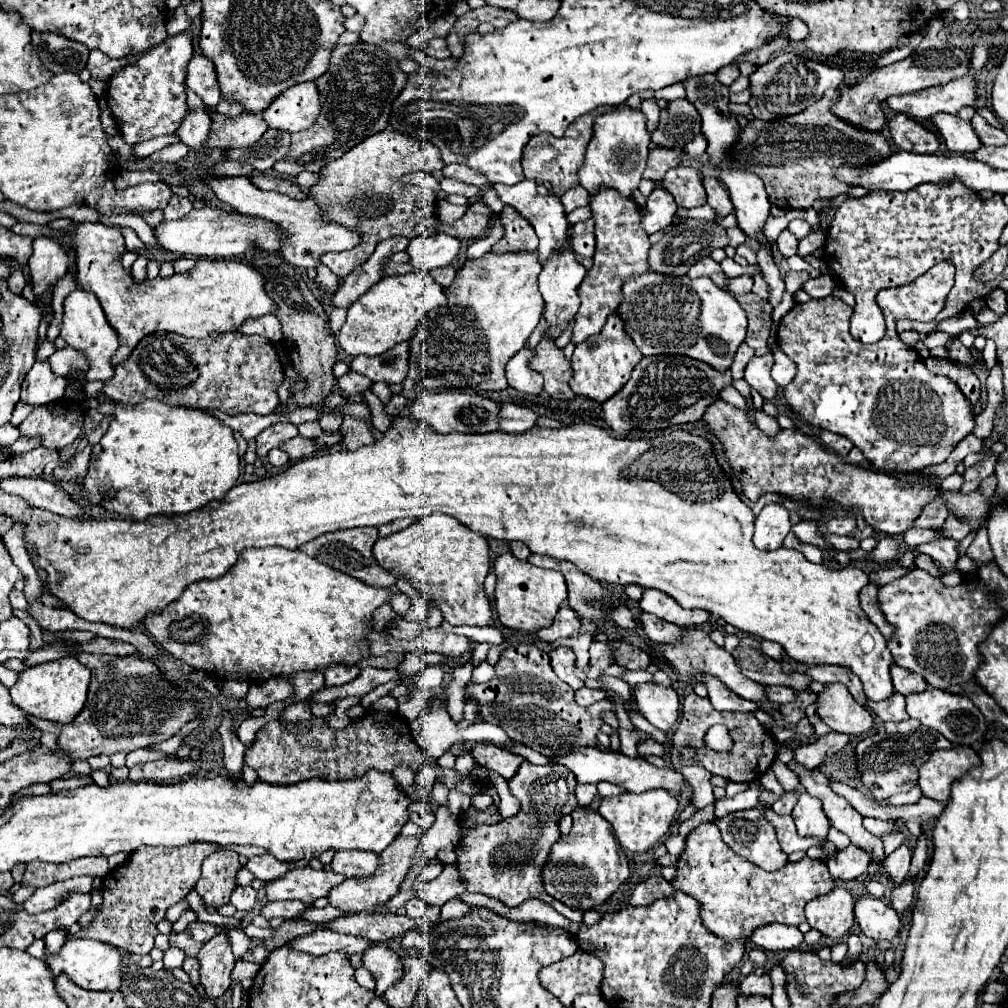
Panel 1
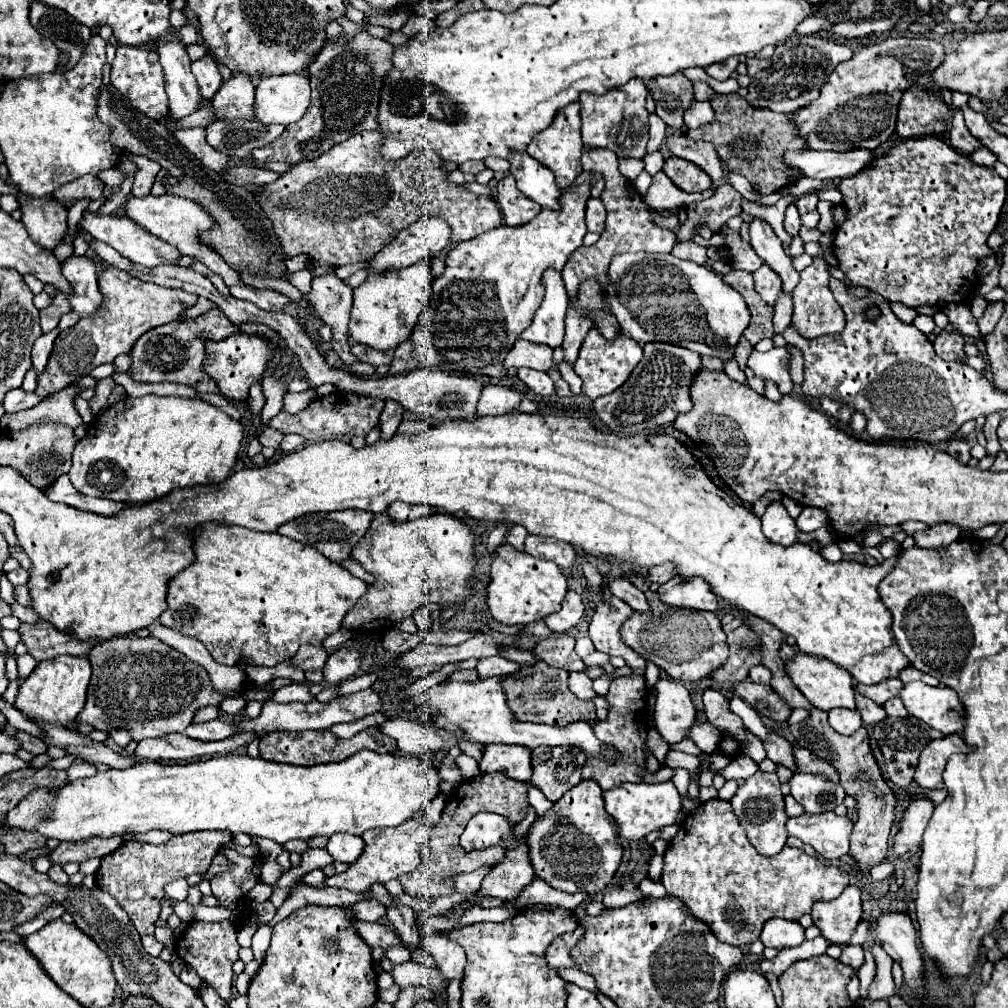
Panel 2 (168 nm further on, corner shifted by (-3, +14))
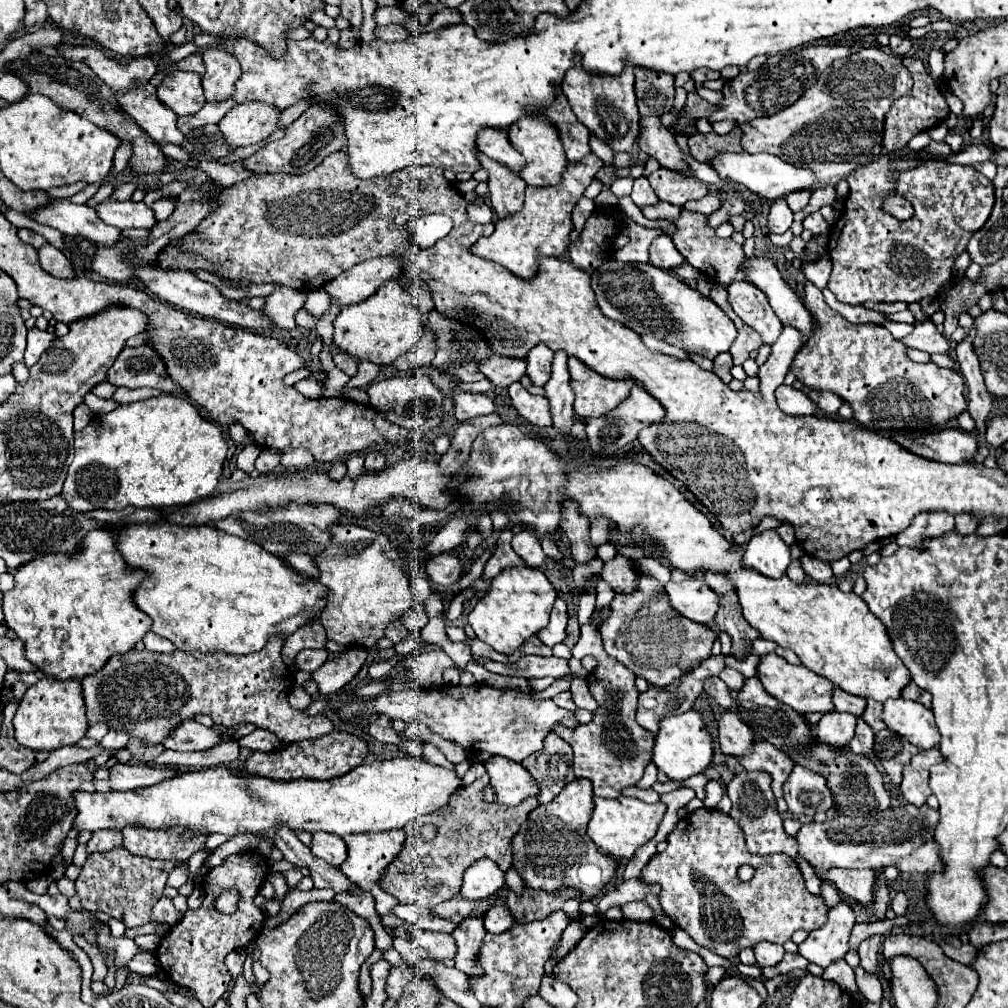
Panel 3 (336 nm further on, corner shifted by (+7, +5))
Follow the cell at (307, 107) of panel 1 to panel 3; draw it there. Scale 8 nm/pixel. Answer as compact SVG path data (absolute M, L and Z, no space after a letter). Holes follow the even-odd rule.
M253 101L233 107L217 127L223 133L225 145L237 149L265 141L277 129L279 115L281 113L273 105Z

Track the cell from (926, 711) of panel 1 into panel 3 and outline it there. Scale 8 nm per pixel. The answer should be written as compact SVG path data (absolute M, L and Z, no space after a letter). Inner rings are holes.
M903 697L887 699L883 703L881 719L891 731L905 737L919 749L937 747L941 741L939 729L933 719L933 711L925 709L917 701L907 701Z

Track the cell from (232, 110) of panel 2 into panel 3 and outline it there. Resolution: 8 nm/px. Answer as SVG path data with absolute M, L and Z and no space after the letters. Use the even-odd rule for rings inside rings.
M211 47L203 51L203 65L205 75L201 77L205 97L209 103L225 101L233 95L235 81L241 75L239 61L225 49Z

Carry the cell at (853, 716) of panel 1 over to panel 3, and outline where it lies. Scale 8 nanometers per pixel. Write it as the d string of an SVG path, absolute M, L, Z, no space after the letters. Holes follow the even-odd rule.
M767 653L761 655L759 665L757 665L757 677L761 679L763 687L781 703L797 709L799 713L829 713L833 711L831 703L831 693L833 693L833 683L829 683L825 677L817 677L813 671L805 669L803 665L789 665L783 657L777 653Z

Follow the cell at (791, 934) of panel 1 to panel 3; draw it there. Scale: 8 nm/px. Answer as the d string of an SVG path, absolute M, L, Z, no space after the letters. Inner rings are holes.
M761 941L755 945L755 957L757 957L757 965L759 967L769 967L769 965L777 965L783 959L783 947L775 945L775 943L767 943Z

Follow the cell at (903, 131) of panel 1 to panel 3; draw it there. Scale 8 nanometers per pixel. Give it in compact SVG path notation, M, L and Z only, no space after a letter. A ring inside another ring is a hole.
M905 57L903 59L903 65L909 69L911 77L913 77L913 89L907 97L901 97L901 99L895 99L889 113L885 115L885 133L883 133L883 147L889 151L889 153L897 153L901 151L909 141L911 137L915 137L917 133L925 131L925 129L931 129L939 123L943 123L947 117L949 117L949 107L945 103L945 97L943 93L937 89L935 81L931 79L931 75L927 73L927 67L921 59L915 59L915 57Z

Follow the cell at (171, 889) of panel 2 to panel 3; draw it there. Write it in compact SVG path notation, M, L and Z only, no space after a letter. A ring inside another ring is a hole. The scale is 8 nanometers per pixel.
M179 865L177 869L173 869L173 873L169 875L169 879L167 879L167 885L169 887L175 887L175 889L179 889L181 885L185 885L189 881L189 867L187 865Z

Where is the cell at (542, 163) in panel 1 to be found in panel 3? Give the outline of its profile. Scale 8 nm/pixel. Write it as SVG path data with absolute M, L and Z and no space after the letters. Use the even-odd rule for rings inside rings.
M521 117L521 121L515 121L509 127L507 135L509 135L509 143L513 145L513 149L517 149L525 157L525 167L521 169L521 177L527 185L549 187L549 185L561 183L567 157L565 157L561 139L557 139L557 129L549 121L539 119L539 117Z

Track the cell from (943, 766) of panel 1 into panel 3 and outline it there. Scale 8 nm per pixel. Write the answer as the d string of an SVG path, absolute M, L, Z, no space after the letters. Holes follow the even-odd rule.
M937 747L929 749L929 751L919 751L909 765L905 765L903 771L903 781L899 785L903 797L907 799L907 803L911 805L925 805L927 797L931 795L929 789L929 767L933 763L939 763L943 757L939 753Z

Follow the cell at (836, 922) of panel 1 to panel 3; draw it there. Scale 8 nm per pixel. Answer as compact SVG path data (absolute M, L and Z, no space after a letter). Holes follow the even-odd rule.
M841 901L839 905L829 909L827 923L821 929L811 931L809 937L799 945L799 955L803 955L809 963L825 969L829 963L847 955L853 925L855 913L845 901Z

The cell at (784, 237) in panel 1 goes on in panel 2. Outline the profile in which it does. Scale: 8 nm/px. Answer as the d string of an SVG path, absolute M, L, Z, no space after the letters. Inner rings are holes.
M789 204L787 212L785 212L785 230L787 230L787 234L797 236L797 234L799 234L799 228L801 228L801 218L799 218L799 212L797 212L795 204Z

